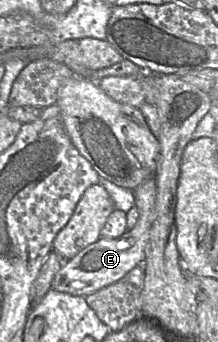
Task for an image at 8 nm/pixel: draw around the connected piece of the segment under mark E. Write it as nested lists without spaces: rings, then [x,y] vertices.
[[[153,176],[143,181],[133,190],[139,220],[134,229],[127,231],[119,238],[100,239],[87,246],[70,260],[63,262],[56,273],[51,289],[59,292],[88,296],[126,277],[135,266],[145,261],[145,246],[149,239],[150,229],[156,215],[156,182]]]

